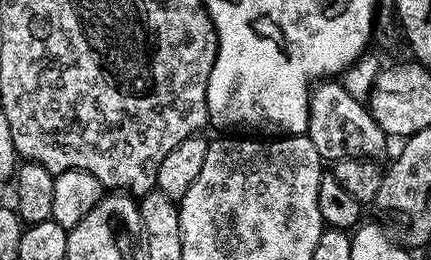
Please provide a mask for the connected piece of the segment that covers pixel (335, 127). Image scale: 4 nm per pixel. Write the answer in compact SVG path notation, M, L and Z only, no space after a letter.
M337 80L320 81L310 91L306 136L325 162L345 158L379 160L389 143L388 136L375 122L368 107L347 93L344 83Z

